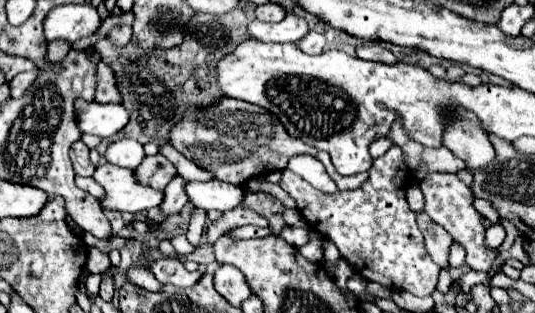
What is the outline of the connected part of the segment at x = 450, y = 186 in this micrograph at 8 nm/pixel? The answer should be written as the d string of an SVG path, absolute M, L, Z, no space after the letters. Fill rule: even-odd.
M429 173L427 177L423 177L421 181L421 191L425 197L425 213L437 223L441 225L451 237L453 241L461 243L467 251L467 259L465 263L471 269L477 271L489 271L491 261L495 259L497 251L489 251L483 243L485 237L485 229L479 221L479 213L473 209L473 193L471 189L457 177L457 175L449 175L449 173Z

